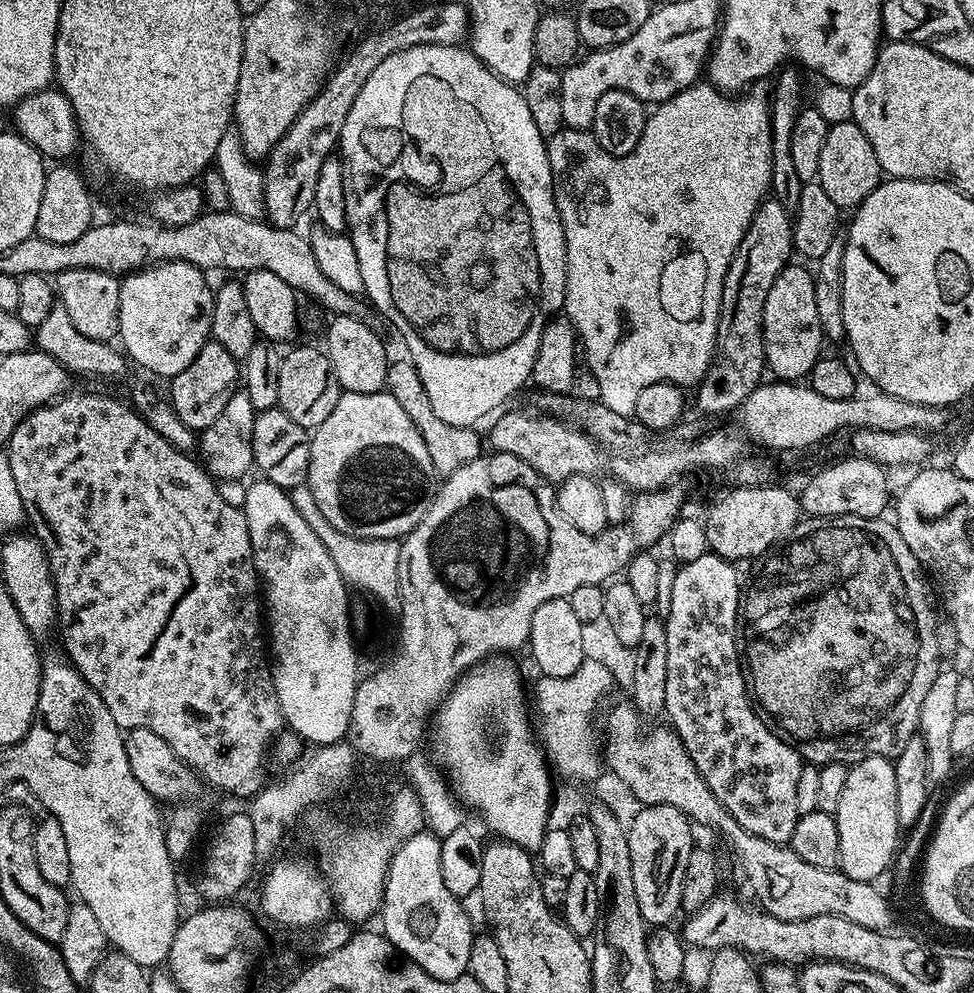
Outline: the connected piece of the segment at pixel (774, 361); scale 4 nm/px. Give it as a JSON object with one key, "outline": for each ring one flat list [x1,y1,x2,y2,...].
{"outline":[[789,263,774,278,770,294,766,294,764,311,764,358,766,368,777,381,800,382,811,373,821,359,820,347,826,344,822,326,818,320,818,306,814,299,813,273,803,268,803,263]]}

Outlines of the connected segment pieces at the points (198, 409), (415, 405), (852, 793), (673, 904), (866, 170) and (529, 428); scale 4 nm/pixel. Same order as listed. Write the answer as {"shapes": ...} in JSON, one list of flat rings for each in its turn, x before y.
{"shapes":[[[209,338,202,350,198,350,194,362,190,362,190,366,186,366,186,370,182,370,177,376,171,377,172,409,176,411,178,418,182,418,186,427,202,430,210,426,210,422,214,422,218,414,222,414,226,402,230,402,230,398,238,391,241,376,241,365,232,357,230,350,226,350,226,346,222,346,217,340]],[[393,359,389,363,384,388,402,405,402,410,410,414,410,422,418,426,418,434,422,434,422,442,426,442,426,451,430,453,430,462,434,462,437,477,454,474,454,470,466,466,466,462,474,462,474,458,482,455,482,436,476,433,475,427,450,426,450,422,442,422,442,418,434,414,434,406,430,406,430,398,426,398,426,386,422,386,422,378,418,378,418,370,411,360]],[[868,756,849,767,835,818,840,851,839,871,855,880,879,881,879,876,891,869,902,839,894,763,889,757]],[[650,804,641,807,626,831,630,842,630,866,634,870,634,898,638,898,638,910,642,910,644,923,671,925,676,912,681,911,682,874,686,874,686,861,694,847,693,825,674,806]],[[851,119,829,127,826,142,822,146,822,158,818,162,816,180,826,190,826,195,834,201,834,206,842,210,855,210,868,195,882,183,882,173,878,154,870,146,870,138]],[[505,411,505,416,493,426,492,433,486,436,487,443,488,440,492,443,491,451,514,454,522,458,522,462,529,464,548,482,595,473,595,468,600,464,601,449,596,441,581,432,579,427,551,414,535,416,532,412,507,412]]]}

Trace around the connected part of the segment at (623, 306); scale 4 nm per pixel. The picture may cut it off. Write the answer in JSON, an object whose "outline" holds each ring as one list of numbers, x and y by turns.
{"outline":[[697,82,686,90,674,94,674,98,664,100,651,109,645,119,642,138,638,146,625,156,612,156,592,135,582,128,560,129,546,140,550,170,552,171,552,191,556,194,556,208,560,212,560,221,564,227,566,242,566,286,564,287,563,315,567,316,576,330,582,345,582,356,588,359,588,368,596,379,598,399,614,414,635,417,638,406,638,394,651,384,678,384,681,386,699,385,708,373,712,355,716,349,716,331,718,330,718,310,722,302,722,286,726,270,738,250,738,242,746,234,758,206,769,195,771,186,771,110,770,92,764,86,752,86,743,94,728,94,707,82]]}

